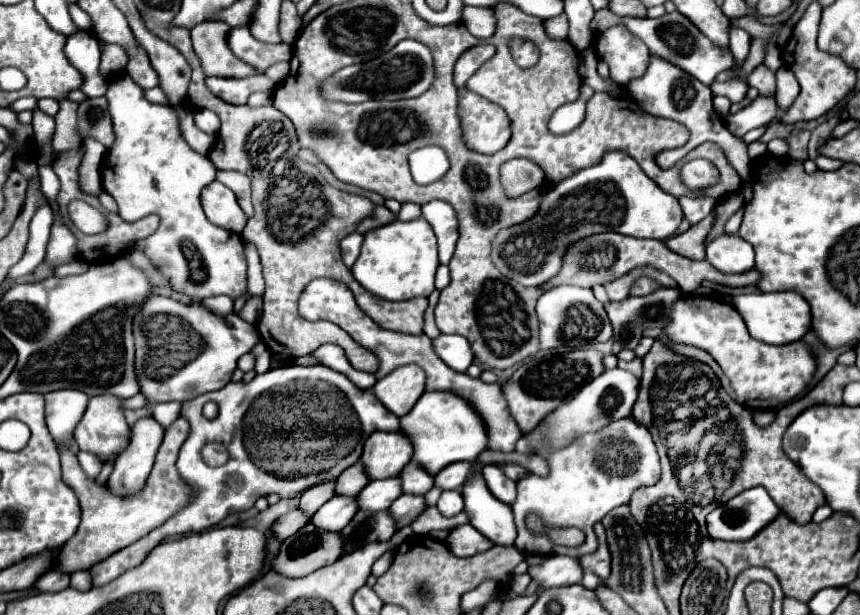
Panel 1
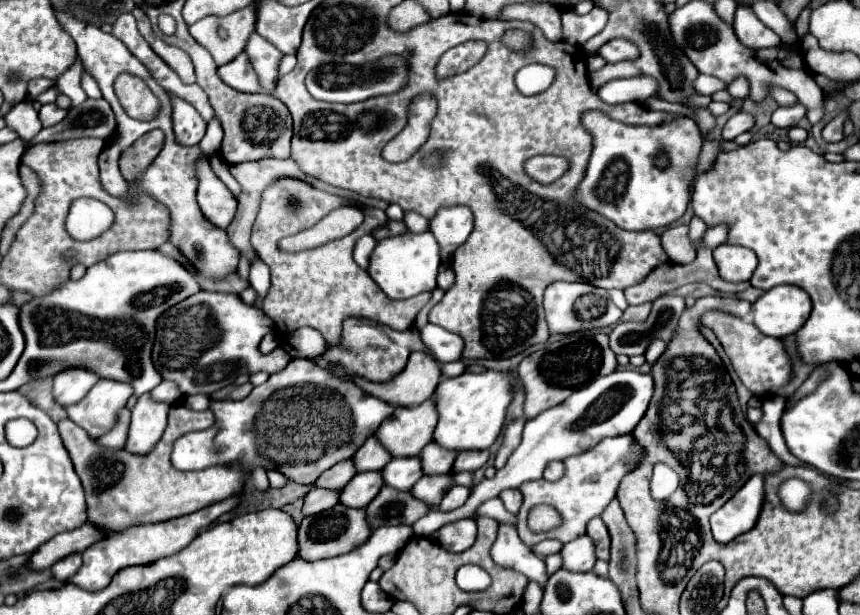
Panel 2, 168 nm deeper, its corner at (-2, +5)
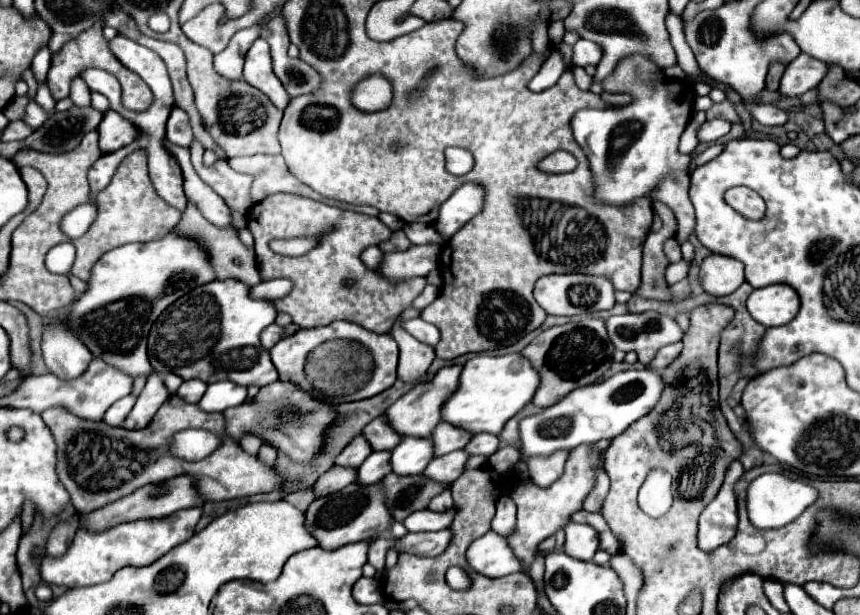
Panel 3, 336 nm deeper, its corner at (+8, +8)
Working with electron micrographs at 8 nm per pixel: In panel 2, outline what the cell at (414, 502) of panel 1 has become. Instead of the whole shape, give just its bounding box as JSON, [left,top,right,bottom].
[412,473,454,509]

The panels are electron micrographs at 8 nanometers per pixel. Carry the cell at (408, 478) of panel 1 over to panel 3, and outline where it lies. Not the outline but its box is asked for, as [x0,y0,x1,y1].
[432,422,472,456]

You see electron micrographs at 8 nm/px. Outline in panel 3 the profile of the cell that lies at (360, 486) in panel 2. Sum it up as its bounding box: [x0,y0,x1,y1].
[356,452,390,486]

